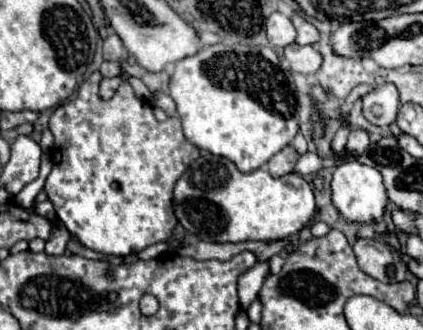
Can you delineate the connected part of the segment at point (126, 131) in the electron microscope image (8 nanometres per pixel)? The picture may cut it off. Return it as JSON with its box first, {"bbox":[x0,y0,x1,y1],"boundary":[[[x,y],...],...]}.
{"bbox":[45,73,199,255],"boundary":[[[91,73],[79,87],[77,97],[55,109],[49,129],[55,137],[53,171],[45,181],[45,193],[55,205],[59,221],[77,237],[85,247],[107,255],[129,255],[145,249],[147,245],[173,239],[177,217],[171,209],[173,187],[187,167],[199,157],[199,149],[191,145],[181,129],[177,117],[157,121],[153,107],[139,99],[133,87],[123,81],[111,99],[99,97],[101,73]]]}

